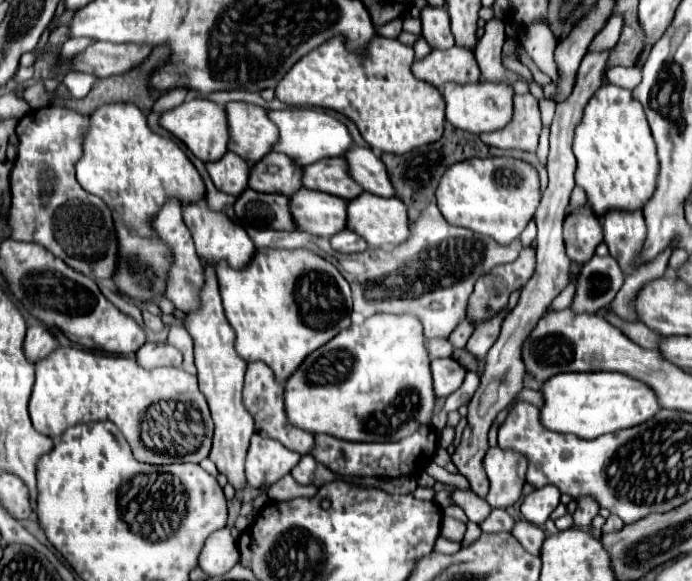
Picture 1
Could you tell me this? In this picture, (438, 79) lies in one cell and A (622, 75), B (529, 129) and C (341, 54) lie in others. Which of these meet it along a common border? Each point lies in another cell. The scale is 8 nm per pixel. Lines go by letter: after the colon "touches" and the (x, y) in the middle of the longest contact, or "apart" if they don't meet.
A: apart
B: apart
C: touches (421, 79)

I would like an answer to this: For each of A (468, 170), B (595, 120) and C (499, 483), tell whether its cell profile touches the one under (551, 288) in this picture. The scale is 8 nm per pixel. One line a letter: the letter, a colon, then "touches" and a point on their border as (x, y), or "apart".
A: touches (538, 206)
B: touches (574, 134)
C: touches (485, 473)

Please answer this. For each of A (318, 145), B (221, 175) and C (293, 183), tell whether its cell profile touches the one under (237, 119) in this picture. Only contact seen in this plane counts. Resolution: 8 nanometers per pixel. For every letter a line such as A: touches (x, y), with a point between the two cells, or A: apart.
A: touches (275, 126)
B: touches (239, 156)
C: touches (261, 158)

